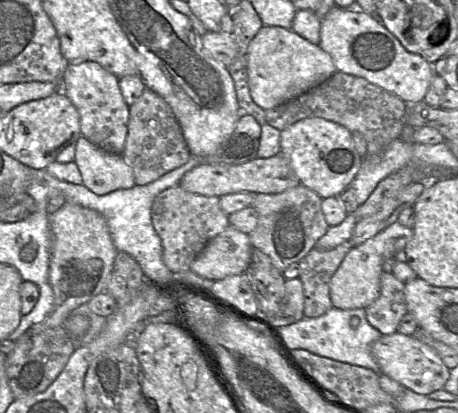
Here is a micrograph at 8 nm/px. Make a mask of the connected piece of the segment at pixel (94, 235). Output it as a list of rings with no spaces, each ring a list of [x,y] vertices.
[[[64,203],[58,210],[50,214],[49,225],[52,237],[49,279],[54,291],[54,304],[45,319],[33,325],[34,330],[46,330],[64,325],[73,310],[105,292],[118,253],[105,218],[96,210],[77,204]]]

